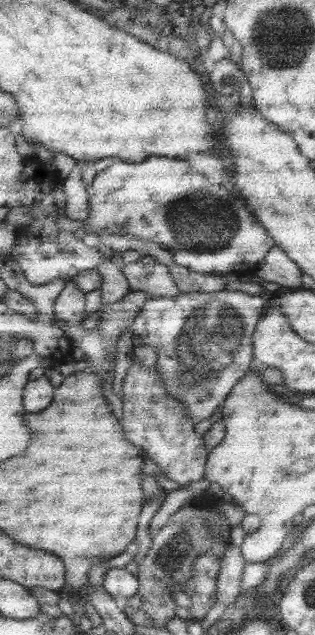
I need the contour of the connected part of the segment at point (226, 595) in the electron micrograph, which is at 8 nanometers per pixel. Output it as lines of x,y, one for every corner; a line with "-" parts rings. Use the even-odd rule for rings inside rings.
229,544
220,562
216,603
230,605
241,594
242,572
245,565
241,550

